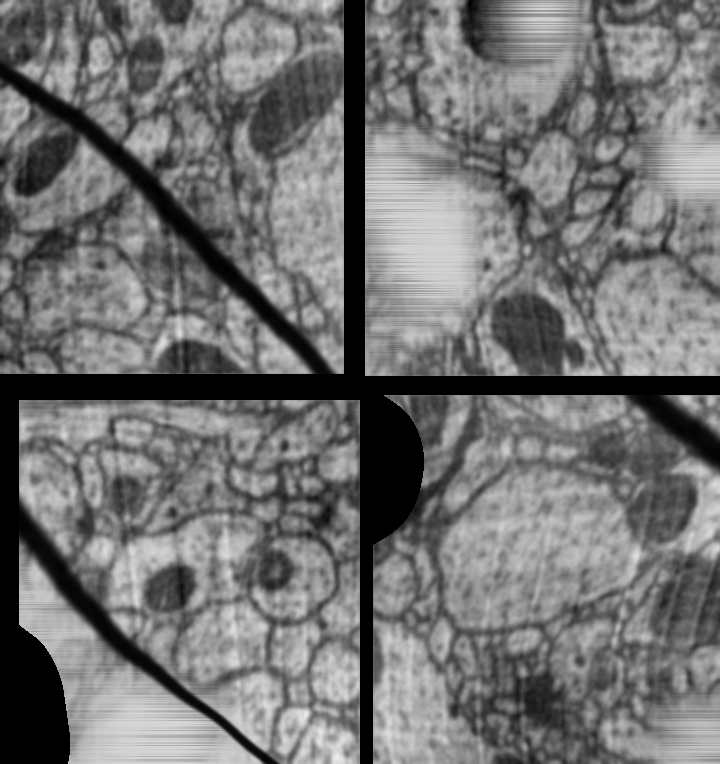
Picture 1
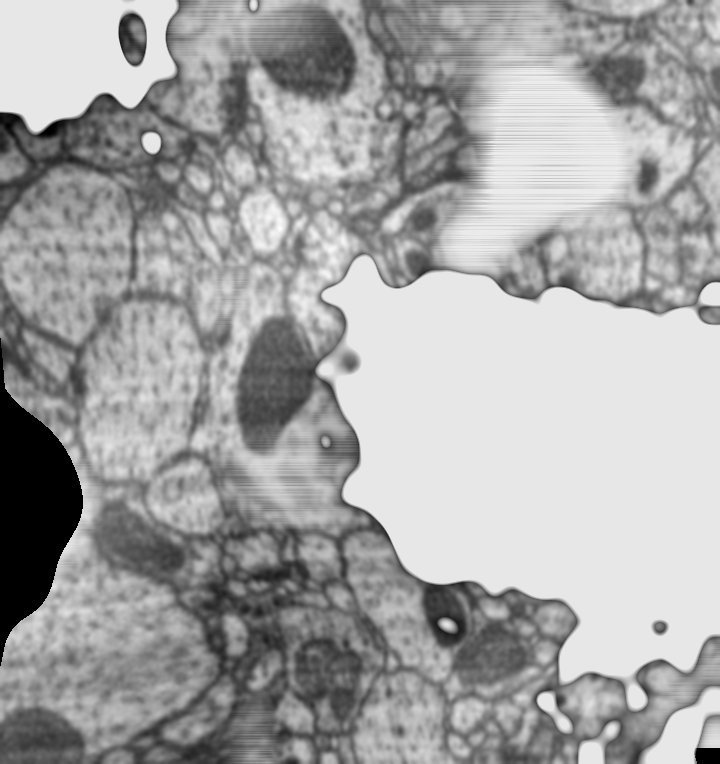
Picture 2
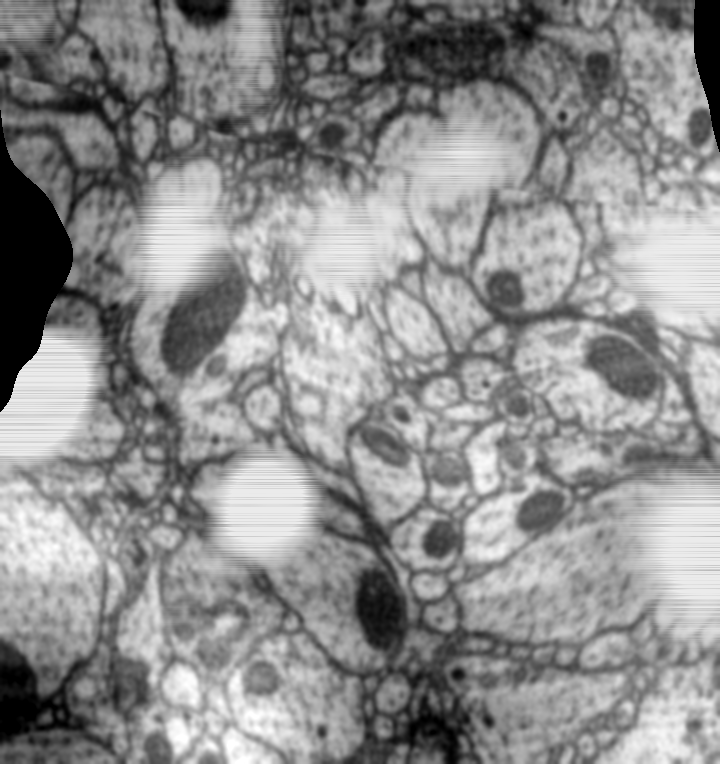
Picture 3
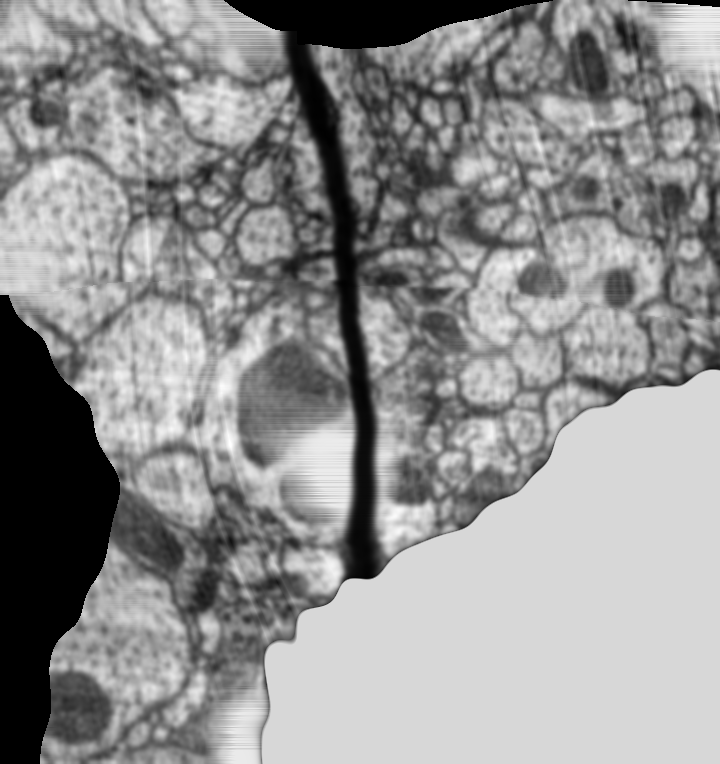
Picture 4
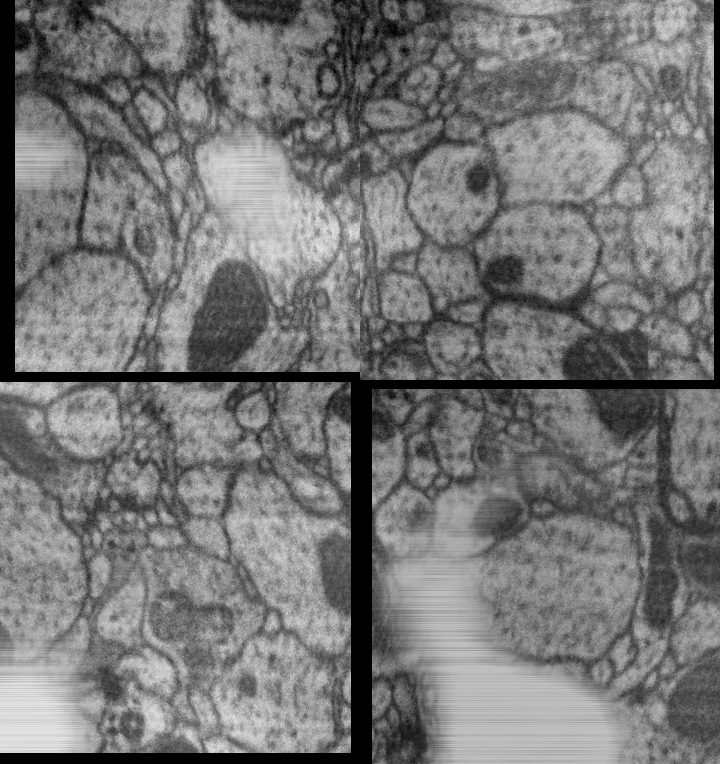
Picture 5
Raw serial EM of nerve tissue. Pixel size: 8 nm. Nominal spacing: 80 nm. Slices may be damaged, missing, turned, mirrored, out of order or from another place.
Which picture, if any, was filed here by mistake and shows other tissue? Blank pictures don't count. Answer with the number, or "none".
none

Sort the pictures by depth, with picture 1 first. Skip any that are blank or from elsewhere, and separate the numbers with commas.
1, 4, 2, 5, 3

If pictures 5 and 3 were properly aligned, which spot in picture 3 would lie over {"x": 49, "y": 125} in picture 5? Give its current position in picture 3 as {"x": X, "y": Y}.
{"x": 45, "y": 162}

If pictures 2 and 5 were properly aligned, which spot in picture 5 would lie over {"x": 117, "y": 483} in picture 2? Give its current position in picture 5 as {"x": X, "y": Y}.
{"x": 13, "y": 393}

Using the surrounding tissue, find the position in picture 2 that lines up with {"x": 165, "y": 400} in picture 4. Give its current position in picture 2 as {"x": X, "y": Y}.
{"x": 167, "y": 404}

